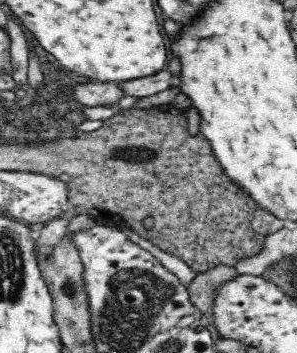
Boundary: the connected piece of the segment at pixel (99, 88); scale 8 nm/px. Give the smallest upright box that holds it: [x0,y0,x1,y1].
[73,82,124,106]

